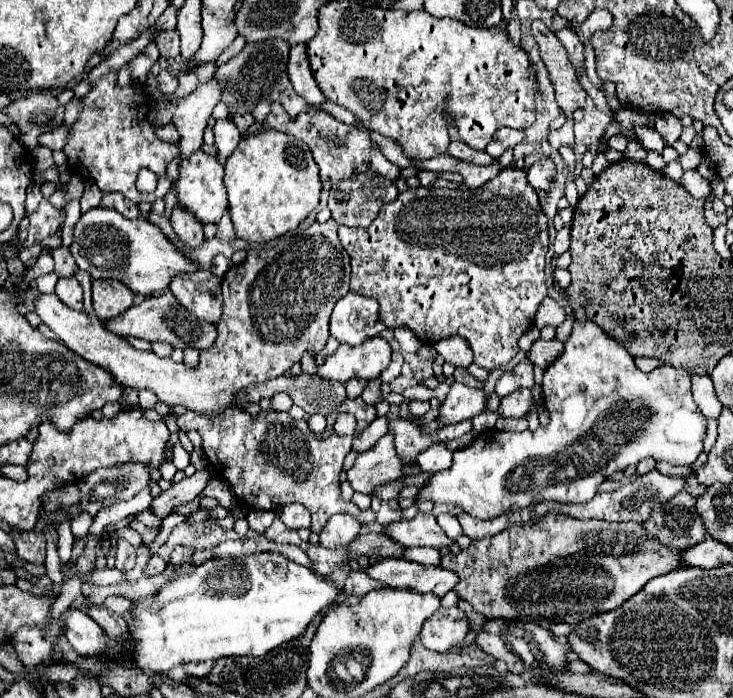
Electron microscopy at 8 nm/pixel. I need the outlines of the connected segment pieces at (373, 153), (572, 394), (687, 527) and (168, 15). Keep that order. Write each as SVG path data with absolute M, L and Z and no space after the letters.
M274 102L270 114L266 116L264 122L266 128L274 128L280 132L288 132L296 138L300 138L302 142L308 144L308 148L314 154L314 160L320 168L320 178L322 178L322 186L328 190L332 184L336 184L338 180L344 178L352 178L356 172L364 172L368 168L376 170L378 174L386 176L388 180L396 180L400 176L400 168L392 162L386 160L386 156L380 152L380 148L372 142L370 134L356 128L354 124L344 124L336 118L332 118L330 114L322 112L322 110L310 110L304 114L298 114L296 118L290 118L288 112L284 112L284 108Z
M574 322L562 356L552 362L542 380L542 404L550 410L550 424L526 432L488 430L462 450L454 452L452 468L432 474L418 490L416 500L460 506L474 518L492 520L504 512L516 512L540 502L584 504L594 498L598 486L614 472L636 466L644 458L664 460L674 466L692 466L702 452L706 418L692 400L692 382L684 370L662 364L650 374L636 368L634 358L594 322Z
M682 492L664 504L656 504L654 514L642 526L648 536L660 538L660 542L674 546L676 550L696 546L708 534L700 522L700 514L696 514L696 496L688 492Z
M168 6L166 10L164 10L164 14L156 20L156 24L152 26L152 28L156 28L158 32L162 32L162 30L166 30L166 28L174 28L176 26L176 8L174 6Z

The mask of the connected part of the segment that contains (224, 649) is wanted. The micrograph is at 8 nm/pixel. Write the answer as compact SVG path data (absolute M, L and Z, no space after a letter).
M262 552L262 554L250 554L250 556L238 556L238 558L216 558L216 560L208 560L208 562L200 564L190 576L182 576L182 578L178 578L176 582L166 584L156 596L148 596L148 598L144 598L142 602L136 602L136 604L132 606L132 616L134 616L134 620L130 620L130 636L132 636L132 640L134 640L132 650L128 652L126 648L118 646L114 638L108 638L108 654L116 654L116 652L120 650L124 656L126 656L126 654L134 656L136 666L138 666L140 670L152 670L152 672L160 672L160 674L162 674L162 672L168 672L170 668L174 668L174 666L178 666L178 664L182 664L182 662L186 664L186 662L200 662L200 660L218 660L218 658L224 658L224 656L250 656L250 658L252 658L252 656L264 656L266 652L278 648L280 644L290 642L290 640L294 640L294 638L300 638L300 636L304 634L304 630L308 628L308 624L316 618L316 614L326 612L326 610L330 610L330 608L334 608L334 606L340 606L340 600L342 600L342 590L338 590L338 588L334 586L334 582L330 582L330 580L326 580L326 578L322 578L322 576L316 576L310 568L300 566L300 564L294 564L294 562L286 560L286 558L282 558L280 554Z

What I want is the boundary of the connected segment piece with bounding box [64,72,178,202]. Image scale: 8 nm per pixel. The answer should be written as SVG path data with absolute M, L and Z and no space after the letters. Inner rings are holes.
M110 72L102 76L96 84L92 84L92 90L84 96L84 110L80 112L78 120L74 122L68 142L64 146L64 154L68 156L68 170L72 174L80 174L84 178L92 178L102 192L120 192L132 202L154 202L156 198L164 198L170 190L172 182L166 178L166 166L174 160L178 154L178 146L172 142L162 142L156 138L154 128L150 126L148 118L148 96L142 86L128 86L128 88L116 88L116 72ZM140 168L150 168L158 174L158 188L152 194L142 194L136 190L136 176Z

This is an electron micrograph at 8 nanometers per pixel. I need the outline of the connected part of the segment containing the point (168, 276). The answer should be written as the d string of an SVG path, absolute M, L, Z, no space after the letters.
M102 206L92 208L80 216L74 228L70 252L78 268L86 270L92 278L120 280L134 294L142 296L152 296L166 290L174 274L196 270L196 264L186 260L152 222L142 218L128 220L122 214Z

